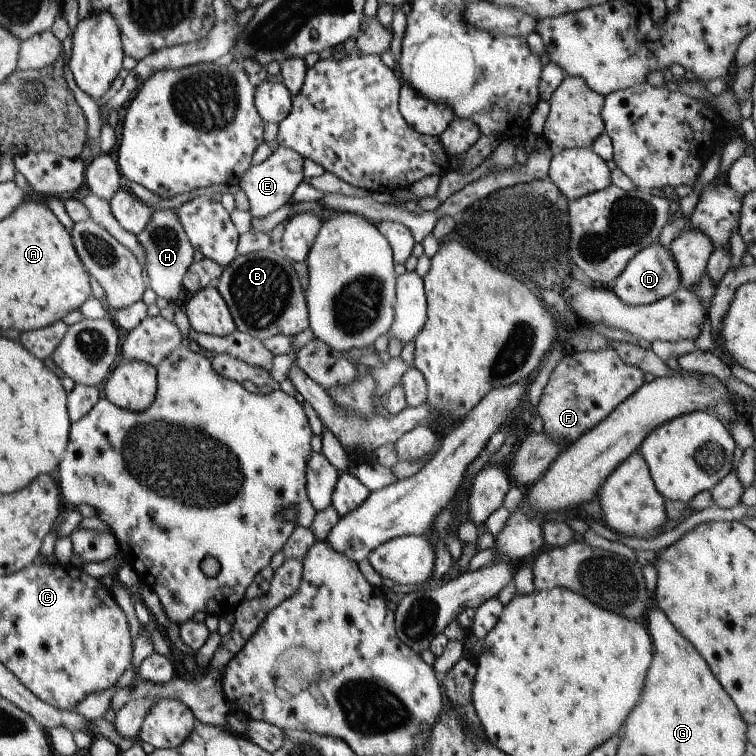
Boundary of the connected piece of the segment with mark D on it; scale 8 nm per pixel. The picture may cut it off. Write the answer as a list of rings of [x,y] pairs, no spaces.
[[[657,241],[647,248],[639,250],[627,262],[621,274],[615,278],[611,292],[615,294],[615,298],[619,298],[619,302],[623,302],[627,306],[643,306],[673,294],[678,287],[679,272],[677,272],[677,266],[675,266],[669,252]]]

